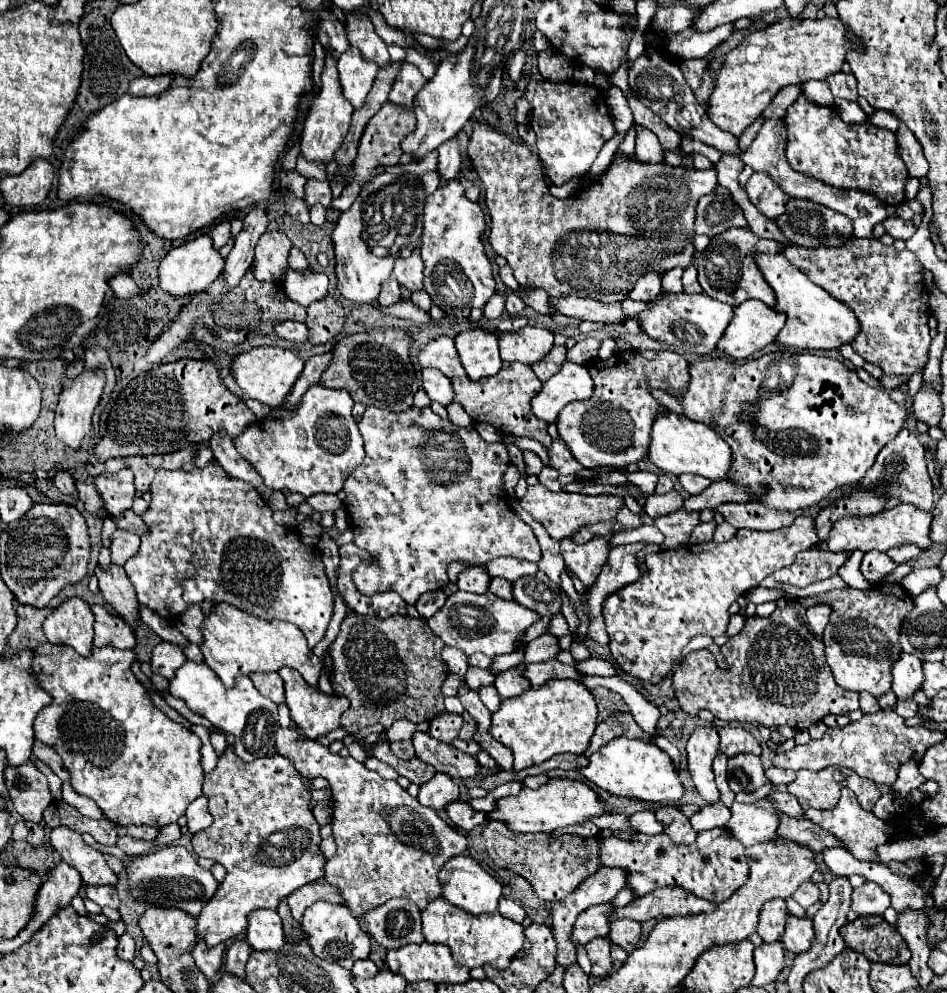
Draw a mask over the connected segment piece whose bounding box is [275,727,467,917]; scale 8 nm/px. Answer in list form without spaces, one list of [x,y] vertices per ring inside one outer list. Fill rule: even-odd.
[[[297,727],[279,729],[275,747],[279,755],[291,759],[301,777],[323,777],[331,785],[337,853],[325,865],[325,881],[339,889],[353,917],[363,917],[395,897],[407,897],[419,909],[441,897],[437,877],[441,865],[467,851],[467,837],[461,831],[445,823],[435,809],[419,805],[396,781],[379,777],[353,757],[333,755]]]

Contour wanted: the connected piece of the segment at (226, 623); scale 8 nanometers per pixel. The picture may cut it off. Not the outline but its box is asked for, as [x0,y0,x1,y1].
[201,603,323,687]

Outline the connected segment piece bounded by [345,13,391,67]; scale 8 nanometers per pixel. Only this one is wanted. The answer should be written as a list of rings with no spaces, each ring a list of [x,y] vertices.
[[[349,15],[347,17],[347,39],[351,45],[355,45],[361,51],[361,57],[365,61],[375,61],[379,67],[391,65],[389,53],[387,53],[387,45],[383,43],[383,39],[375,33],[371,21],[367,21],[367,17],[363,15]]]

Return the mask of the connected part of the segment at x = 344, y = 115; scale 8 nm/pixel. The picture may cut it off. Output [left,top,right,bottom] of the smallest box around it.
[301,53,353,169]

